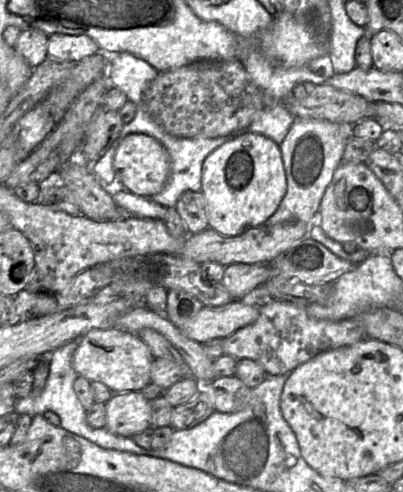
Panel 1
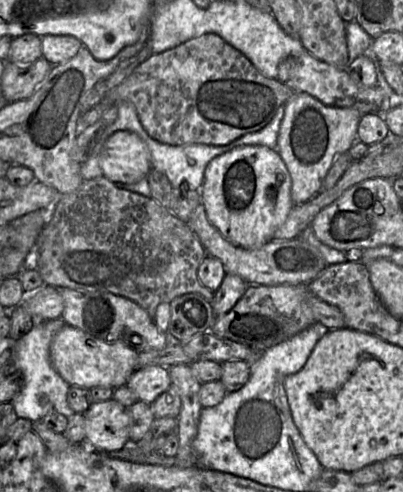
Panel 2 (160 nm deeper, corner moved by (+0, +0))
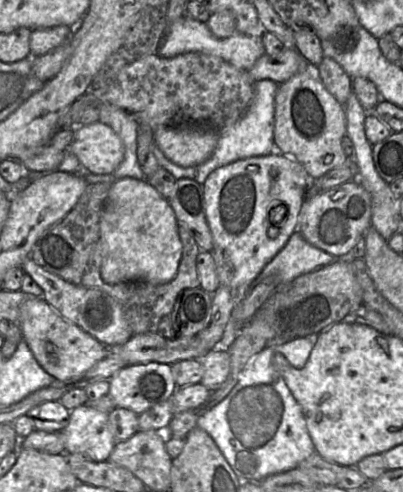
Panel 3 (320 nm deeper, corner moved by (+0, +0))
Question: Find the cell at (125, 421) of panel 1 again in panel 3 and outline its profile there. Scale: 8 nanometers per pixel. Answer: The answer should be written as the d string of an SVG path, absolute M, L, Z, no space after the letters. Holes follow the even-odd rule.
M87 403L70 412L69 423L62 434L65 453L81 455L95 462L107 461L117 443L108 414Z

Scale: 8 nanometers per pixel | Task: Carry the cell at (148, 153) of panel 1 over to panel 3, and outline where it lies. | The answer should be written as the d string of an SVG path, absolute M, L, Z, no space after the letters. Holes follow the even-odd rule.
M100 122L77 126L69 151L78 158L83 172L93 175L113 174L125 154L120 137Z

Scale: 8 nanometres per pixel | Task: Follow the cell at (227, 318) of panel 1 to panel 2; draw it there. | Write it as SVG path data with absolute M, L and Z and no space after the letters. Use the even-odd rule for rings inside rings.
M249 284L237 304L226 314L216 317L211 333L263 352L316 323L308 304L310 294L308 285Z

